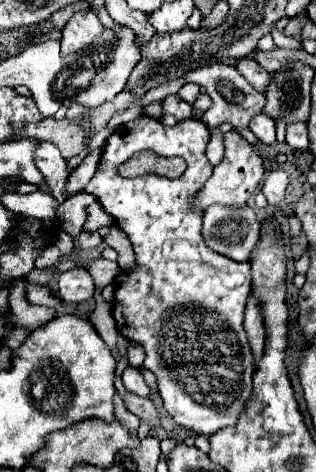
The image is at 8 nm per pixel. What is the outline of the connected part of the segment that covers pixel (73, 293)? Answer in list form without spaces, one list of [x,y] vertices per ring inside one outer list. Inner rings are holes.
[[[74,268],[60,274],[58,280],[58,298],[64,302],[84,302],[94,296],[94,280],[84,268]]]

